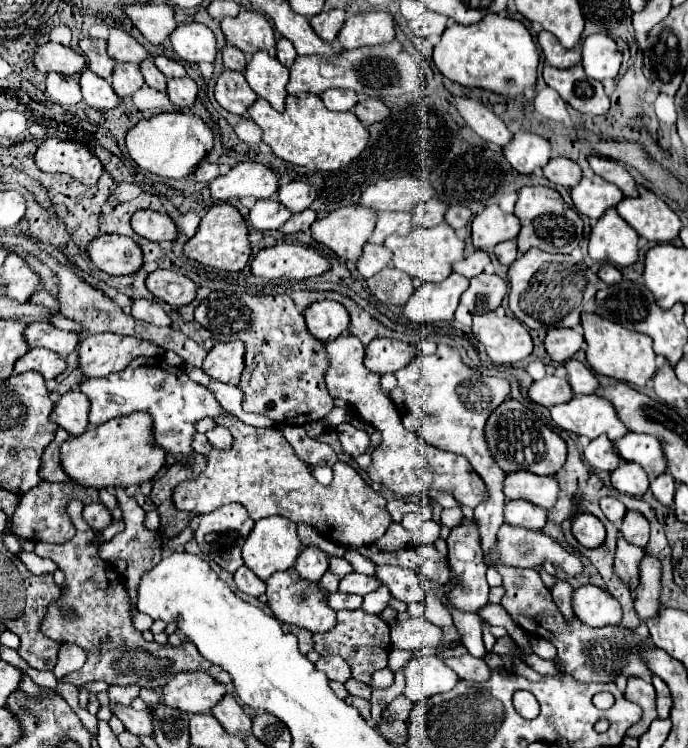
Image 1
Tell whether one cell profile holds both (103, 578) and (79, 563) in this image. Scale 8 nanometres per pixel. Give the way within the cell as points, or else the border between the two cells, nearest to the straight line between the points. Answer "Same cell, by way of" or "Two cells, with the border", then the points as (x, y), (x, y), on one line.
Same cell, by way of (91, 571)

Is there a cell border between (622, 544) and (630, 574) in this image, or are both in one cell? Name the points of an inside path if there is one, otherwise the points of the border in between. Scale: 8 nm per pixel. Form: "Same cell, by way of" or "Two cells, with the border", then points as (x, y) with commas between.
Same cell, by way of (629, 559)

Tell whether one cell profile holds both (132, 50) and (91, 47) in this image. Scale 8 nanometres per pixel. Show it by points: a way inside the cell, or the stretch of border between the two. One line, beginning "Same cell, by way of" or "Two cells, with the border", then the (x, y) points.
Two cells, with the border (108, 40), (109, 56), (111, 56), (111, 58), (113, 58), (113, 60), (116, 60), (118, 63)

